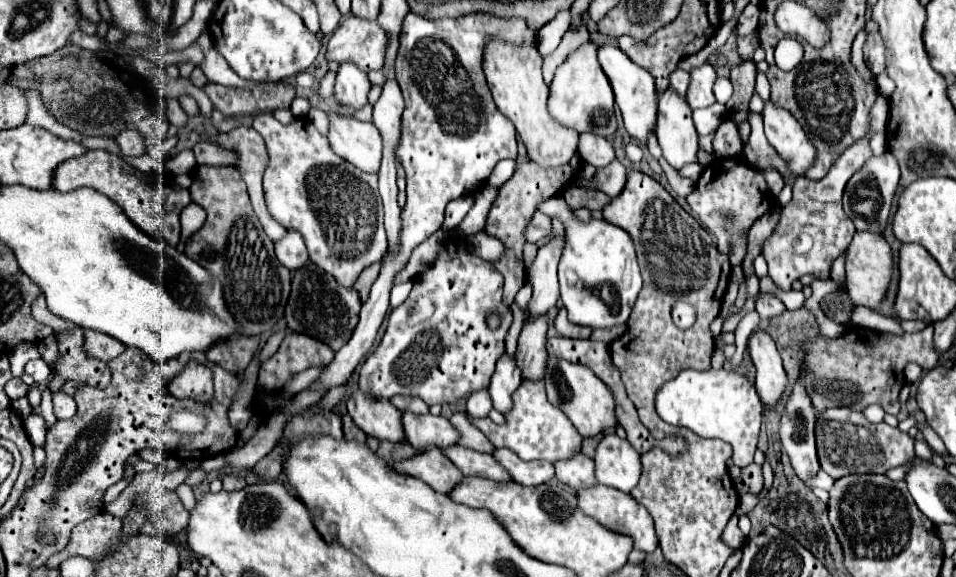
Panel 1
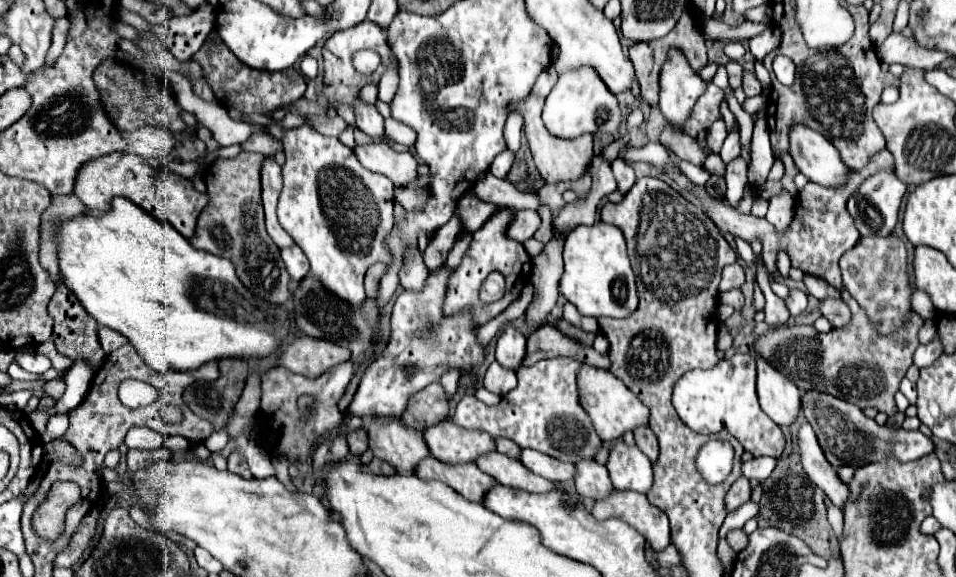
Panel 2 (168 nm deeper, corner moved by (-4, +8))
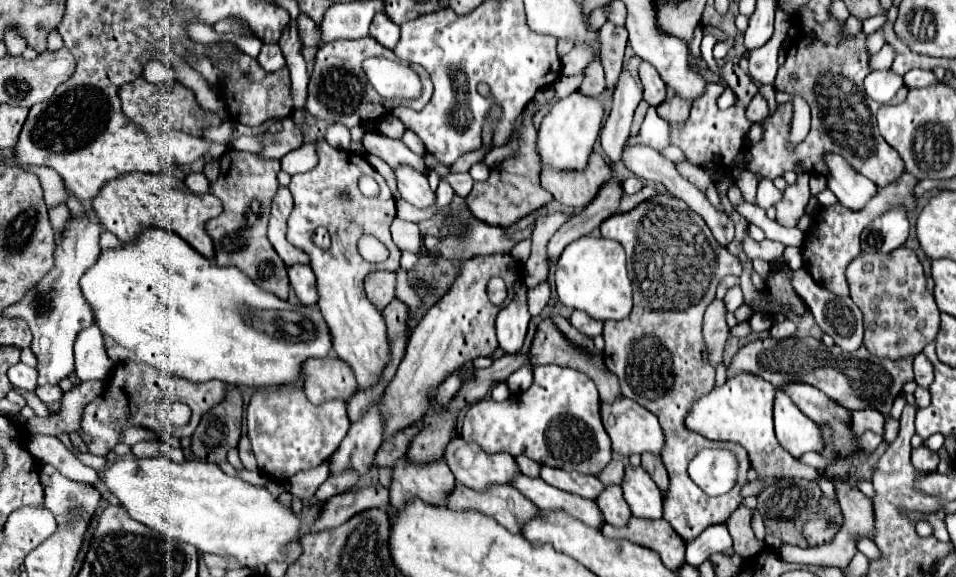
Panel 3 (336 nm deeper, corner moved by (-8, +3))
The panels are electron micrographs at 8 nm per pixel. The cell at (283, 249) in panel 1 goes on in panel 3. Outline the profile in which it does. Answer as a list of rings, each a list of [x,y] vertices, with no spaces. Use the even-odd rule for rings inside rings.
[[[295,264],[289,268],[289,282],[299,298],[301,304],[311,306],[317,302],[317,288],[315,288],[315,274],[309,264]]]

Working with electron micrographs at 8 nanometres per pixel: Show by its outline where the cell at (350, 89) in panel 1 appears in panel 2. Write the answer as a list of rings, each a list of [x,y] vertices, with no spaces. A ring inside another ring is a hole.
[[[361,99],[353,101],[355,117],[357,117],[357,129],[367,133],[373,139],[387,139],[385,135],[385,121],[375,109],[375,105],[365,105]]]

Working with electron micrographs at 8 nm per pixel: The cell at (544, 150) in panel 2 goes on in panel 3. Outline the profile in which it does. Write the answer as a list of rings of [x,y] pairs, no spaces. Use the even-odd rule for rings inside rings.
[[[591,152],[589,164],[581,172],[555,172],[555,168],[549,166],[543,166],[541,170],[541,186],[563,206],[577,210],[587,206],[609,178],[611,166],[597,152]]]

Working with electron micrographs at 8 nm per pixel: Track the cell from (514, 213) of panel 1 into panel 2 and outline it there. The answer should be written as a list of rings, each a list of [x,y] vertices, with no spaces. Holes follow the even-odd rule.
[[[499,209],[499,213],[493,215],[491,223],[487,223],[485,227],[481,227],[479,231],[473,233],[473,239],[469,243],[465,259],[461,261],[457,271],[453,271],[449,277],[447,293],[445,293],[445,301],[443,301],[443,315],[445,317],[453,317],[459,311],[463,311],[465,307],[473,307],[473,327],[481,327],[487,321],[491,321],[493,317],[497,317],[501,311],[505,311],[507,305],[511,301],[515,301],[519,297],[521,289],[531,281],[531,257],[527,255],[527,251],[523,249],[521,243],[517,243],[513,239],[511,241],[505,239],[505,227],[509,225],[511,217],[513,217],[511,209]],[[495,269],[505,275],[507,291],[505,291],[503,299],[489,303],[489,305],[483,305],[479,301],[479,287],[481,287],[481,281]]]

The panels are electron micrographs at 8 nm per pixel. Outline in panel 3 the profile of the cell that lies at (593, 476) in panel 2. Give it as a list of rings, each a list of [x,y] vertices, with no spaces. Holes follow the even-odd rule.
[[[609,484],[605,486],[605,490],[597,496],[597,506],[605,516],[605,522],[613,524],[613,526],[625,526],[627,520],[631,518],[629,506],[623,498],[623,492],[617,484]]]

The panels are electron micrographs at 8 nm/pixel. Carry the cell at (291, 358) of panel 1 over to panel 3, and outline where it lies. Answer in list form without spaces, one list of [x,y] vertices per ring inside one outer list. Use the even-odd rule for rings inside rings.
[[[337,356],[305,360],[301,366],[301,378],[303,390],[313,404],[323,404],[335,398],[349,400],[357,390],[353,370]]]

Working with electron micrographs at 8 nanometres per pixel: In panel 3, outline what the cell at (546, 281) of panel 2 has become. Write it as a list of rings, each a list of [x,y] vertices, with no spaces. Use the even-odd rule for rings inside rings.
[[[615,182],[605,184],[589,206],[585,206],[579,214],[575,214],[553,234],[553,238],[547,244],[547,262],[553,264],[553,258],[559,258],[559,254],[565,250],[567,244],[571,244],[581,236],[591,234],[605,218],[619,212],[621,194],[623,194],[621,184]]]

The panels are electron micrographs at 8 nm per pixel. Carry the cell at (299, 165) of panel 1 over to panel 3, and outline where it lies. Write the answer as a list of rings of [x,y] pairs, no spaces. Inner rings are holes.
[[[325,138],[315,140],[319,162],[313,170],[291,176],[289,190],[293,194],[295,206],[287,220],[287,240],[301,248],[311,258],[311,268],[317,278],[319,292],[319,310],[331,330],[333,352],[345,360],[359,382],[359,388],[371,386],[383,372],[389,362],[389,342],[385,334],[385,320],[377,308],[367,300],[363,290],[363,280],[373,270],[399,270],[401,250],[393,244],[389,234],[389,224],[395,218],[395,200],[385,178],[361,156],[349,150],[339,150],[327,144]],[[361,174],[373,176],[379,182],[381,194],[377,198],[367,198],[359,192],[357,180]],[[343,196],[343,198],[341,198]],[[325,226],[331,234],[331,248],[323,250],[313,244],[315,228]],[[361,236],[375,236],[389,248],[389,258],[383,264],[367,262],[359,250],[357,242]]]

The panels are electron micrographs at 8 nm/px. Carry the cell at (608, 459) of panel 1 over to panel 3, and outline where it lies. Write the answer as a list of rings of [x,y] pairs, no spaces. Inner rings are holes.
[[[625,466],[625,476],[621,482],[623,496],[633,512],[641,518],[661,518],[661,490],[653,484],[653,478],[645,472],[643,466]]]

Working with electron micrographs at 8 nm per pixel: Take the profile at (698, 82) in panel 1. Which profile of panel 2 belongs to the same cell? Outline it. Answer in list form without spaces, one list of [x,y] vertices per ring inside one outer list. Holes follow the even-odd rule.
[[[709,83],[707,91],[699,97],[699,101],[695,103],[689,119],[687,119],[687,125],[685,125],[685,133],[689,137],[697,137],[701,129],[709,129],[717,119],[721,119],[721,113],[719,113],[719,103],[725,99],[723,91]]]

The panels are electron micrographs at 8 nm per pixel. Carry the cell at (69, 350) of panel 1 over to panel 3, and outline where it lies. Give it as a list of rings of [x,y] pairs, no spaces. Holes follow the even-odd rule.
[[[63,204],[49,210],[49,220],[51,220],[51,224],[53,224],[53,230],[55,230],[55,236],[57,236],[57,238],[65,232],[69,218],[71,218],[71,216],[69,216],[69,210],[67,210],[67,206],[63,206]]]

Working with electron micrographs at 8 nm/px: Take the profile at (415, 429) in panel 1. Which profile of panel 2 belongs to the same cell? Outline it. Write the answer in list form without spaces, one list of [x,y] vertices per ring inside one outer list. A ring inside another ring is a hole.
[[[449,421],[439,423],[423,433],[431,455],[447,465],[475,463],[481,455],[495,451],[495,439],[481,431],[465,431]]]

